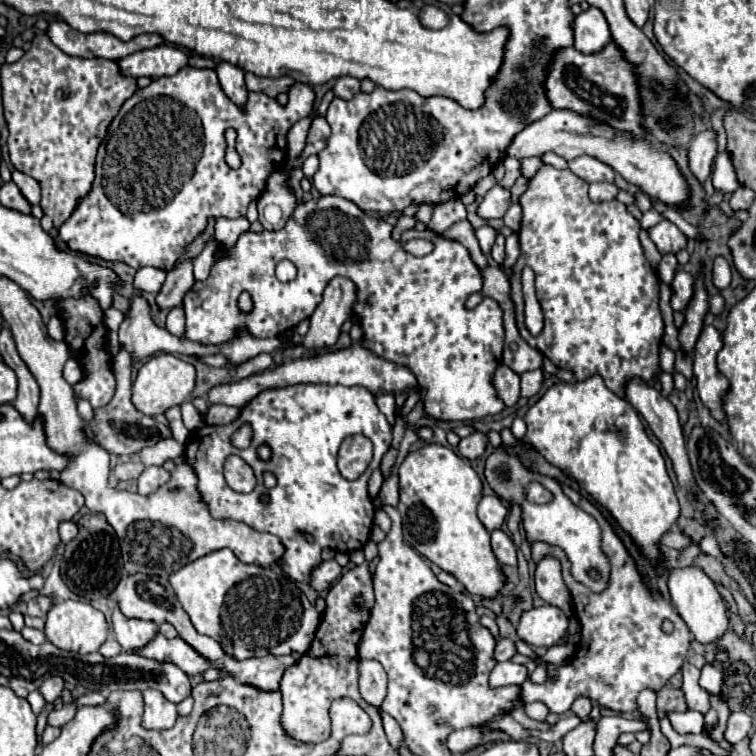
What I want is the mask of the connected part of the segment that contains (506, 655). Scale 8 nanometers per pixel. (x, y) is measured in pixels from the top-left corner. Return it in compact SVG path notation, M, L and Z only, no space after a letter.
M502 638L502 640L498 640L498 644L496 644L496 648L494 648L492 658L494 658L496 662L506 662L506 660L510 660L514 654L516 654L514 642L512 642L512 640Z

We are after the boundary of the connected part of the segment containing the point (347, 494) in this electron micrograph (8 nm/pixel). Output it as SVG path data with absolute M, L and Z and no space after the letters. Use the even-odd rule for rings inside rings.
M294 384L294 386L284 386L284 388L270 388L260 392L254 400L250 400L250 404L246 404L240 412L240 418L228 426L202 426L196 432L190 434L188 442L186 442L186 458L188 464L196 470L198 474L198 490L202 494L202 498L206 500L210 514L218 516L218 518L232 518L238 522L246 522L248 526L252 526L258 532L270 532L276 534L282 544L286 546L286 554L282 556L282 570L298 580L298 582L308 582L310 570L320 564L320 550L322 548L332 548L336 552L352 552L362 548L368 542L370 536L370 528L372 528L372 520L374 520L374 504L368 496L368 478L372 474L372 468L380 466L382 456L388 452L392 442L392 428L386 422L386 416L378 410L374 396L364 388L364 386L330 386L330 384ZM250 424L252 428L252 442L248 448L240 450L232 444L232 434L244 426ZM354 434L364 434L366 438L372 440L374 444L374 458L368 466L368 470L358 478L358 480L344 480L336 468L336 454L338 448L342 444L344 438L354 436ZM260 444L270 444L270 448L274 448L274 458L270 462L262 462L256 458L256 448ZM236 454L242 456L242 460L246 460L246 464L252 466L258 484L256 490L252 490L250 494L238 494L232 488L228 488L228 484L224 482L222 476L222 466L226 456ZM264 472L272 472L278 480L276 488L266 488L262 482L262 474ZM262 496L268 496L268 502L262 502ZM300 532L310 532L314 542L308 542Z

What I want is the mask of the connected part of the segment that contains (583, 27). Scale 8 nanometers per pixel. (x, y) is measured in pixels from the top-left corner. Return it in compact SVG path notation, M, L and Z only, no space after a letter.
M590 6L572 20L574 48L580 52L600 52L610 40L610 28L600 8Z

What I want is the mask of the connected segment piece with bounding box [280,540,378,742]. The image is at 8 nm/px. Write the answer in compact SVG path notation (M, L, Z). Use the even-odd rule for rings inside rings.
M370 540L364 546L364 554L366 562L346 570L340 580L330 588L326 596L326 612L322 614L322 622L316 630L316 638L310 650L302 656L298 664L290 666L280 680L280 690L284 698L280 724L284 732L298 742L322 742L330 738L330 704L336 698L352 698L358 706L370 706L362 700L358 692L358 640L374 604L368 562L378 554L376 542Z

